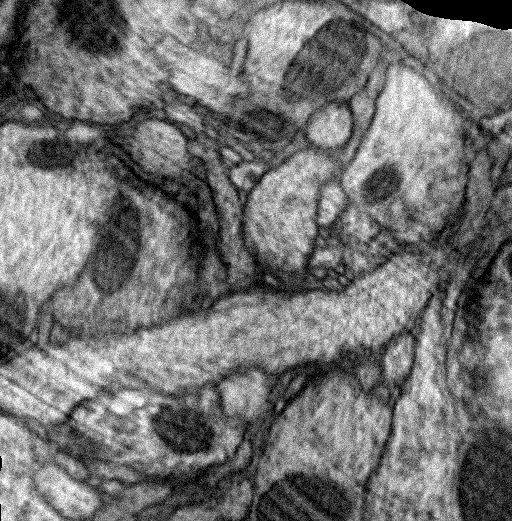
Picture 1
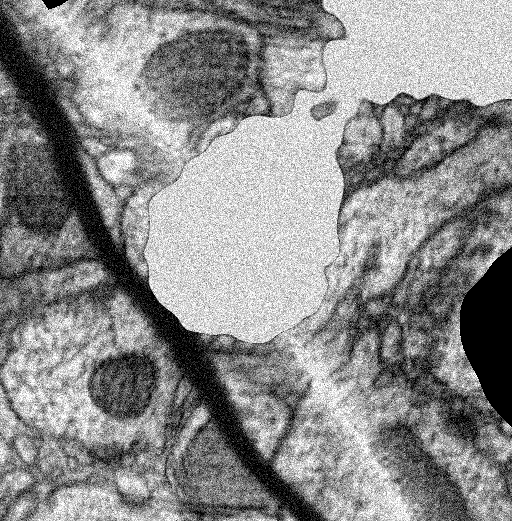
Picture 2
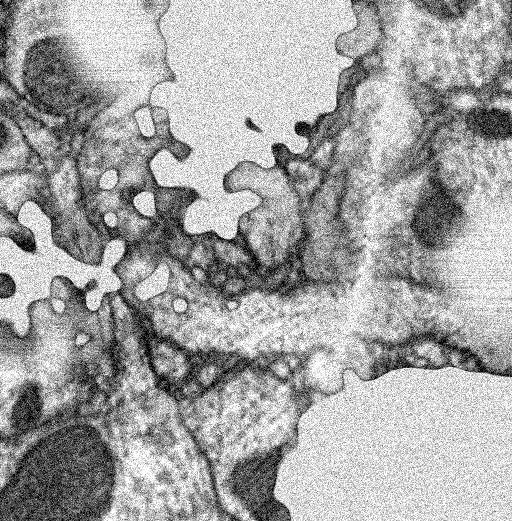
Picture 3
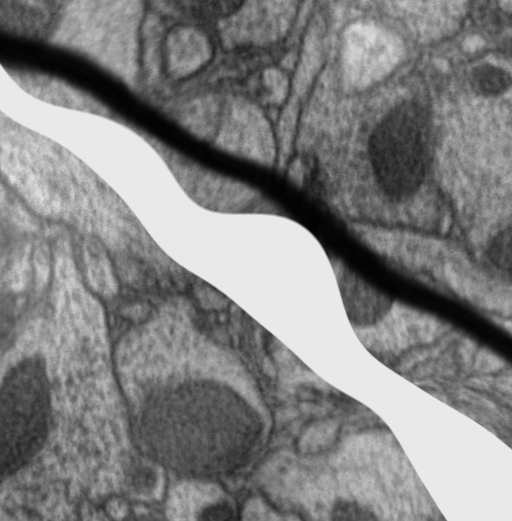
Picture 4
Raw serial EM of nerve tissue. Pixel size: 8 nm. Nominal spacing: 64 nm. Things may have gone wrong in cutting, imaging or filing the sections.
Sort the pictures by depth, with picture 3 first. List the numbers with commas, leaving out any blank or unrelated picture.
3, 1, 4, 2

